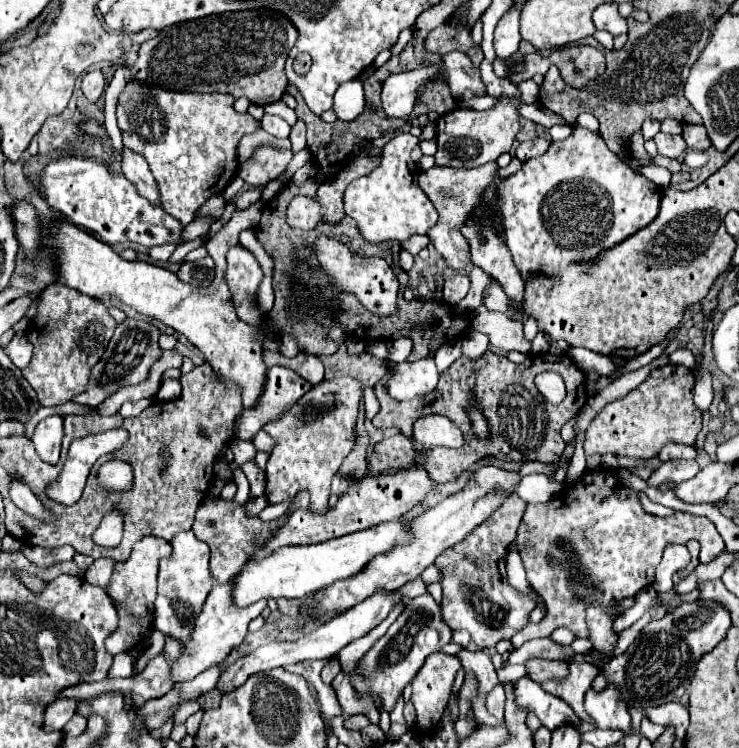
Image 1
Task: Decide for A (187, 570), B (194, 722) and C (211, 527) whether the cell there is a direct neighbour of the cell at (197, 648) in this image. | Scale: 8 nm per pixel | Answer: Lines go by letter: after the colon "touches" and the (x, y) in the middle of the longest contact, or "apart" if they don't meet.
A: touches (199, 612)
B: apart
C: touches (223, 582)

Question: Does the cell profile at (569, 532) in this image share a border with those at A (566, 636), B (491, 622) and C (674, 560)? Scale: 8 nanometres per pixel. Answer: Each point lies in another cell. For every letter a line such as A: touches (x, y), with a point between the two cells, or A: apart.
A: touches (566, 628)
B: touches (520, 521)
C: touches (661, 557)

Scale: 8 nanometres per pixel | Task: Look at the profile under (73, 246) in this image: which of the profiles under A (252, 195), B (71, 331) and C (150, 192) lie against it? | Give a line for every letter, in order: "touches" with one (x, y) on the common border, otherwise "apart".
A: touches (248, 206)
B: touches (77, 290)
C: apart

